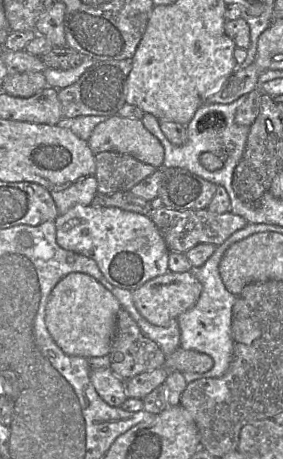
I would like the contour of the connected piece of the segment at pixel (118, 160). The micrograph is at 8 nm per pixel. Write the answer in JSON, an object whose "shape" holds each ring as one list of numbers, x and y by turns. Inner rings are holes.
{"shape":[[113,151,95,154,95,165,99,194,129,191,157,169,129,154]]}

